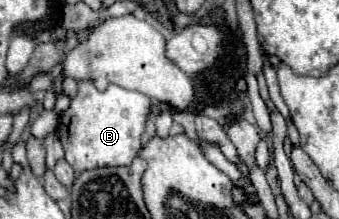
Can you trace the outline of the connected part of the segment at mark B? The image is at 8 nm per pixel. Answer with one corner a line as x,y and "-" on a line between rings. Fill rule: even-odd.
79,80
77,86
79,90
71,98
71,106
61,114
57,128
65,148
65,160
77,174
103,166
129,166
141,150
141,134
151,114
151,98
117,84
109,84
107,90
101,92
95,88
93,80

